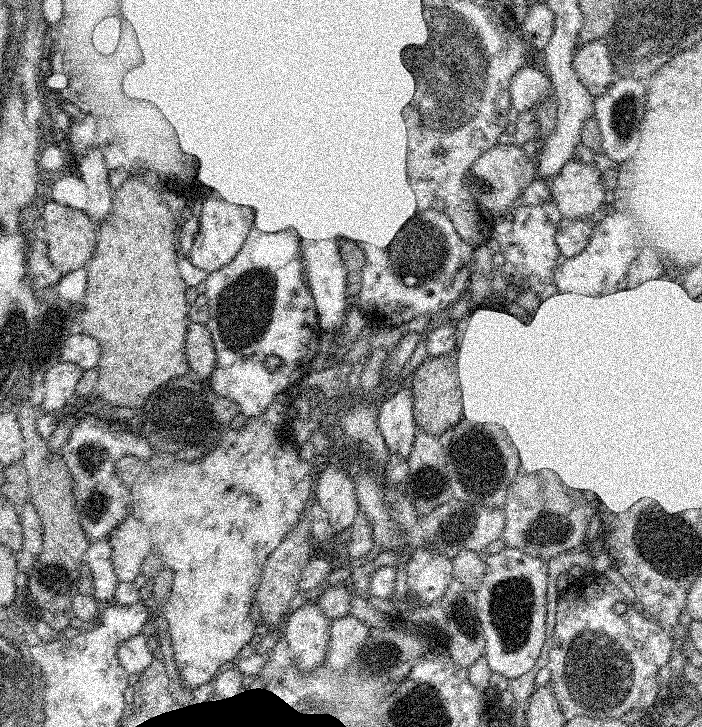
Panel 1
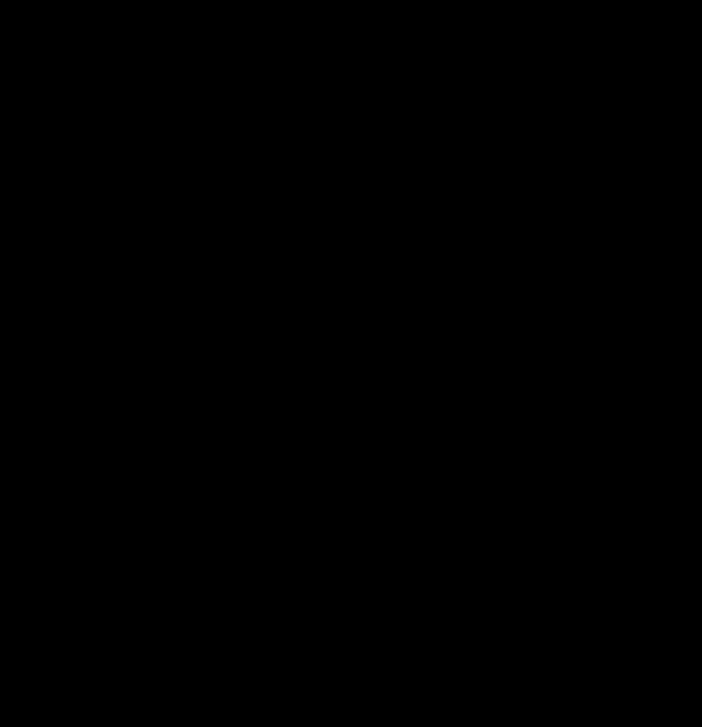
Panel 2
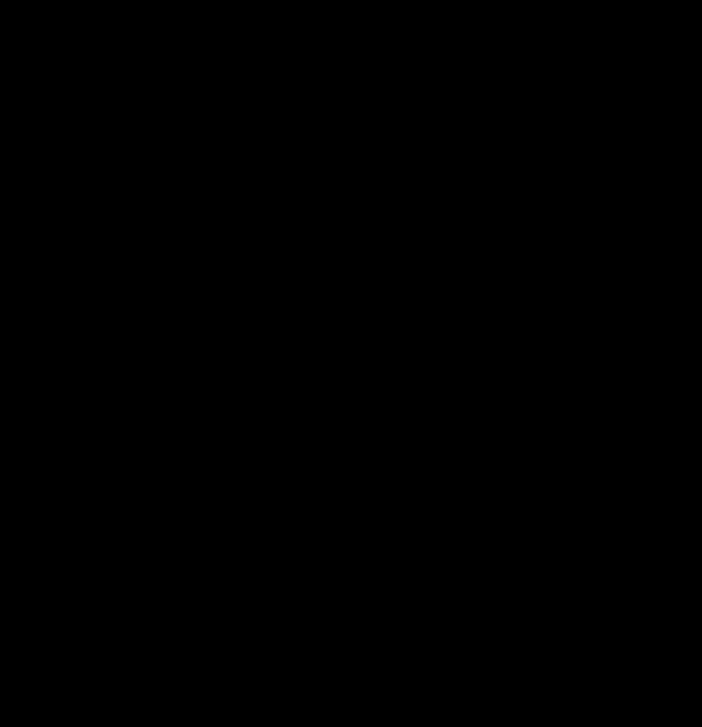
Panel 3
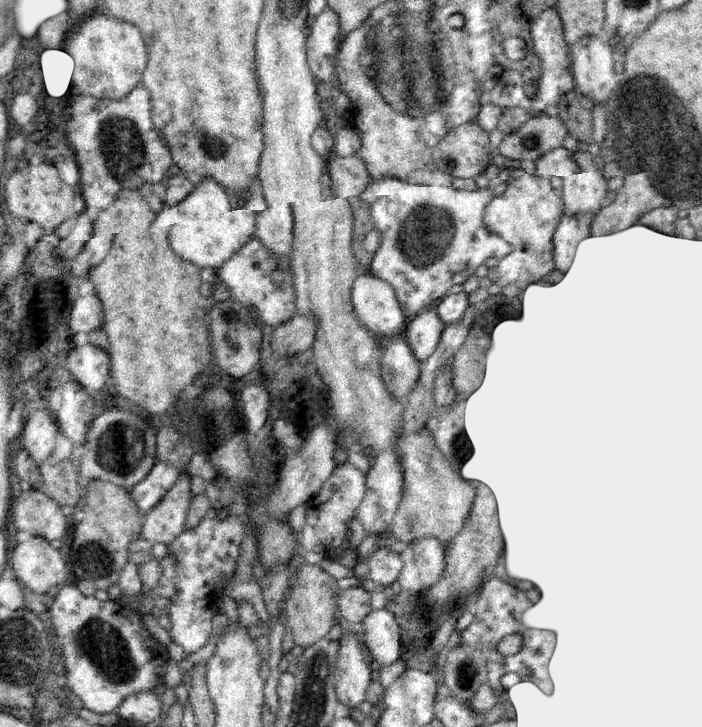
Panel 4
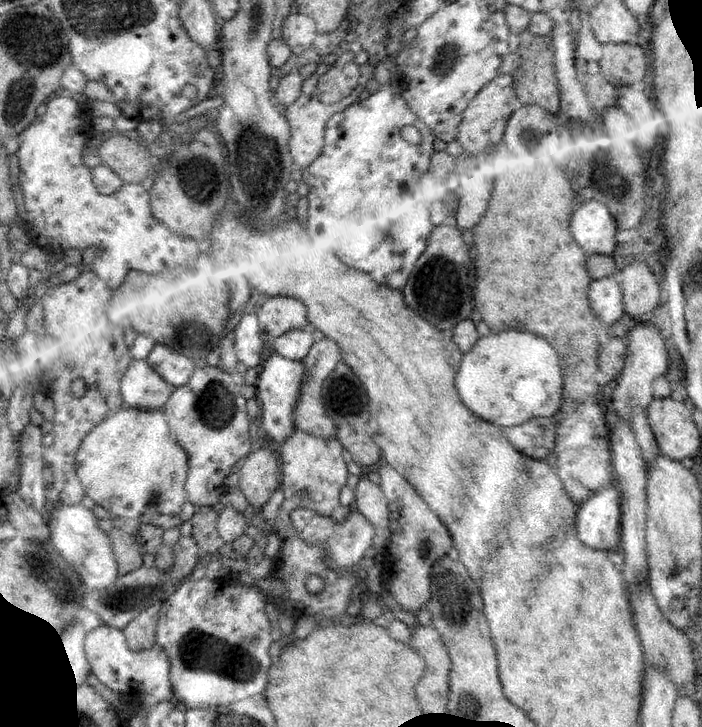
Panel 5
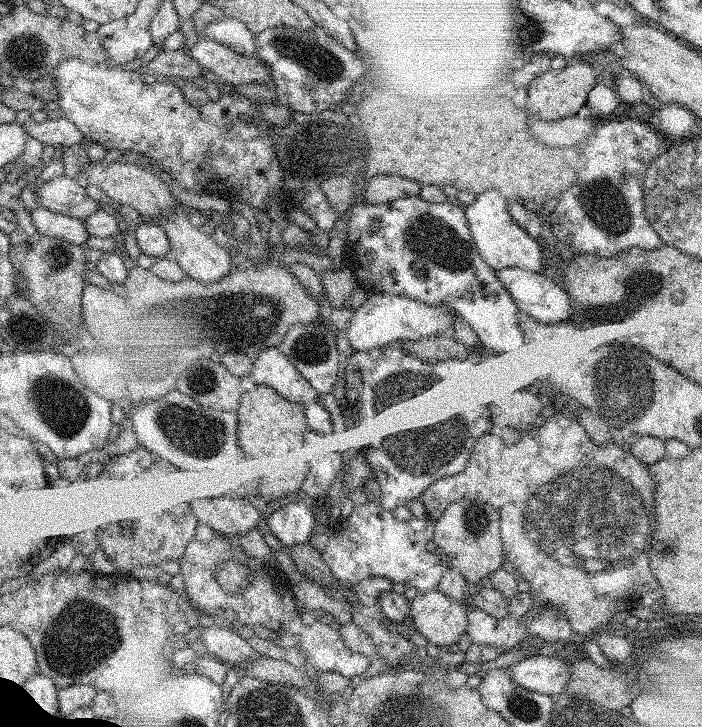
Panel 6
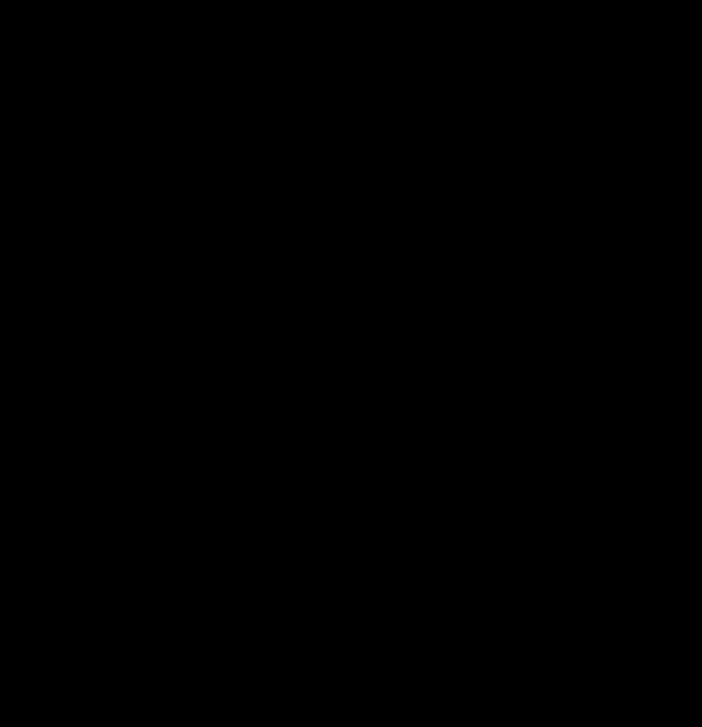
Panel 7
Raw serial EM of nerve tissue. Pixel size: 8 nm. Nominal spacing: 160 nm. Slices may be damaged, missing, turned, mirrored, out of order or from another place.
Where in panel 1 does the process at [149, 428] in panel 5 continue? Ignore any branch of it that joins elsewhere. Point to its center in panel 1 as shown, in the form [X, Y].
[579, 189]

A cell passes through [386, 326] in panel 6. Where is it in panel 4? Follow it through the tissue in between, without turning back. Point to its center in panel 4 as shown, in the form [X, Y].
[373, 298]

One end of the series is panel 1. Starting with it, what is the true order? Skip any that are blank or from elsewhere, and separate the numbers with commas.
1, 6, 4, 5

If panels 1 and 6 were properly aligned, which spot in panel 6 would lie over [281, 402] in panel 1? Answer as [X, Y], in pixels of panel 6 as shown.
[324, 232]

